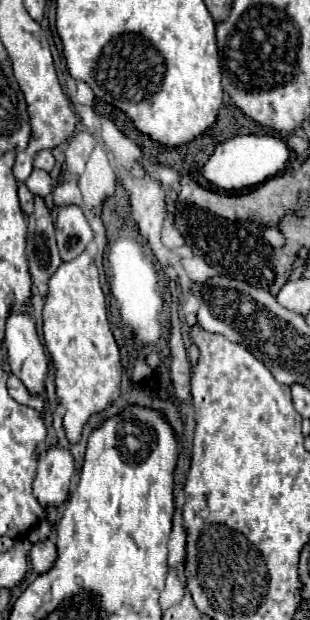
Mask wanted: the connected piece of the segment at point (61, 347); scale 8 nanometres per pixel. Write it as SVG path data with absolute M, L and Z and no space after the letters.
M82 252L72 262L60 264L56 274L50 278L50 290L46 296L46 304L42 310L44 318L44 346L52 358L54 364L54 384L56 384L56 396L60 404L64 406L64 430L70 444L80 442L82 428L88 422L90 416L106 410L110 404L114 404L120 396L120 350L118 344L110 332L106 304L104 304L104 292L100 288L98 280L98 268L88 252Z

